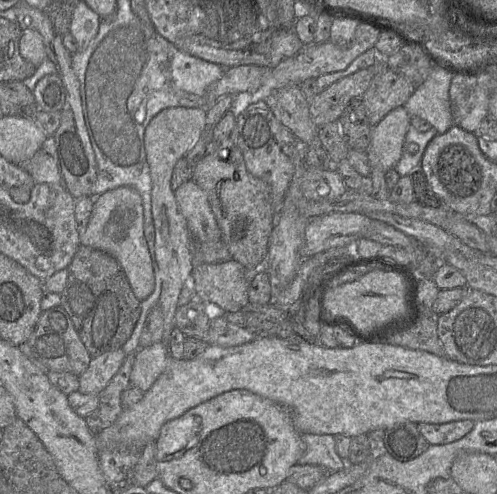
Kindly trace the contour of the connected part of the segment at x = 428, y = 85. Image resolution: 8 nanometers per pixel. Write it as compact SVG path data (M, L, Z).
M433 66L427 79L403 105L410 116L427 120L438 134L445 133L454 124L449 98L452 77L449 72Z

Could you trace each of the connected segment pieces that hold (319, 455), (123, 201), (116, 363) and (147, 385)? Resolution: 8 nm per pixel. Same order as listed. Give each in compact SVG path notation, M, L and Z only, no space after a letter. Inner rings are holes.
M302 434L304 452L298 464L320 465L329 473L338 472L348 463L339 457L335 448L335 435Z
M121 186L121 187L106 191L103 194L94 198L93 210L91 213L90 219L88 221L88 224L87 224L85 230L83 232L80 232L80 244L104 251L104 252L110 254L112 257L114 257L117 260L117 262L120 264L122 270L124 271L124 273L128 279L128 282L131 286L131 289L138 300L142 301L142 300L146 299L153 292L153 290L155 288L154 270L153 270L150 252L149 252L147 242L145 240L144 232L143 232L142 199L141 199L140 194L138 193L138 191L136 191L134 188L128 187L128 186Z
M122 348L92 357L86 371L79 376L82 394L99 395L122 366L126 355Z
M162 341L139 348L130 375L130 384L147 392L166 368L168 350Z

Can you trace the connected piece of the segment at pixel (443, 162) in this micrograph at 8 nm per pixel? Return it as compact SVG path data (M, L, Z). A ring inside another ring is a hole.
M450 145L440 154L438 176L444 187L458 197L475 194L481 185L481 170L471 153L461 145Z

